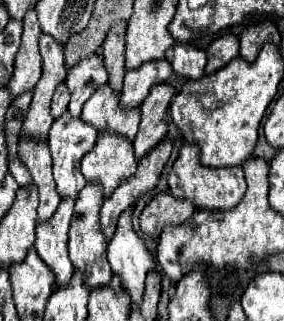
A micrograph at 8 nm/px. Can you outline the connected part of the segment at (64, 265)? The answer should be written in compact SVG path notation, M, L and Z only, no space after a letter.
M61 200L55 216L47 224L37 224L35 248L43 262L55 272L57 286L65 286L71 280L73 268L67 256L67 232L73 216L73 200Z

